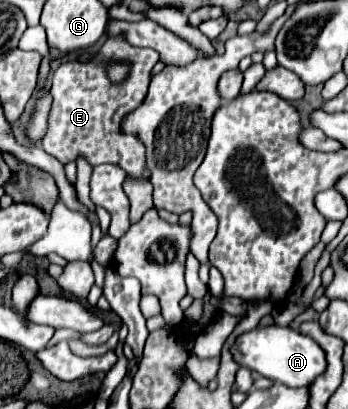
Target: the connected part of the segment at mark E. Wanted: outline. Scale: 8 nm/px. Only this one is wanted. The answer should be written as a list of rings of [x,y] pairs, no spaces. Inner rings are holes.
[[[110,38],[104,42],[98,56],[100,58],[94,62],[66,60],[52,72],[50,92],[54,96],[54,106],[42,148],[62,166],[84,158],[92,168],[100,164],[116,164],[128,172],[130,178],[148,180],[148,168],[144,166],[144,144],[134,134],[122,132],[122,120],[130,114],[130,110],[136,110],[136,106],[144,102],[152,68],[159,61],[159,54],[146,48],[134,48],[122,38]],[[110,58],[128,58],[132,62],[130,76],[122,84],[112,84],[106,76],[104,60]]]

